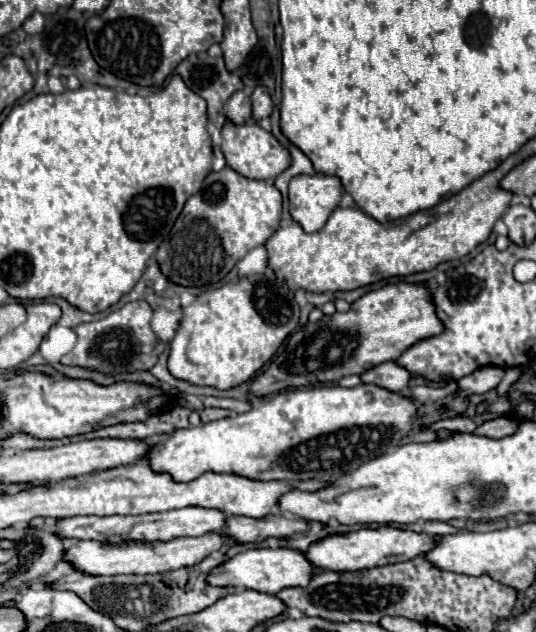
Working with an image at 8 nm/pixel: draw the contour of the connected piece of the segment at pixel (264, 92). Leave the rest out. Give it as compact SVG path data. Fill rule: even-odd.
M258 85L252 93L252 117L254 119L262 119L262 117L268 117L272 113L272 99L270 99L270 93L264 85Z

